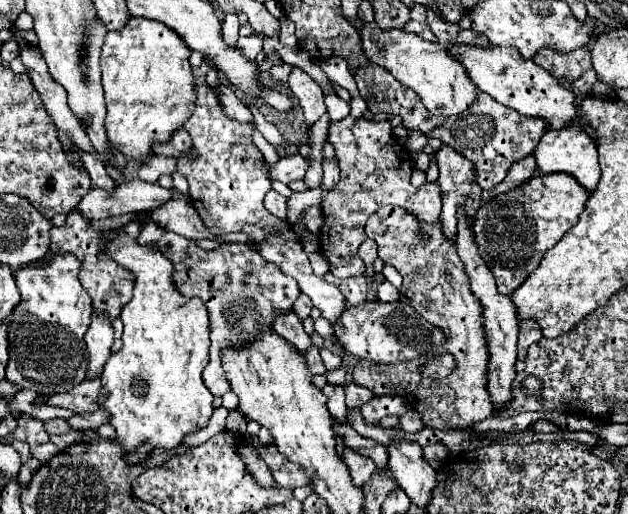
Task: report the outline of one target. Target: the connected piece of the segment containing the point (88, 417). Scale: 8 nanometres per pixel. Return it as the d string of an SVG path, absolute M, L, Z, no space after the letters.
M94 411L94 413L82 413L82 415L74 415L72 419L68 419L68 423L72 425L72 429L84 431L84 429L98 429L104 423L110 423L110 413L108 411Z

